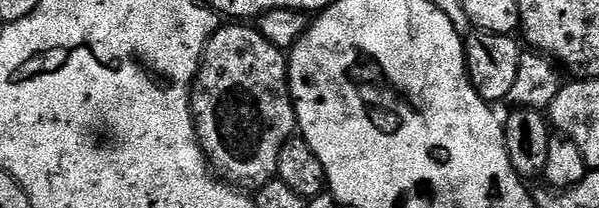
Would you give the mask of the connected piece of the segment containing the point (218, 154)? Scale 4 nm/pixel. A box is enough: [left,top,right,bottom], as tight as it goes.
[193,25,297,188]

